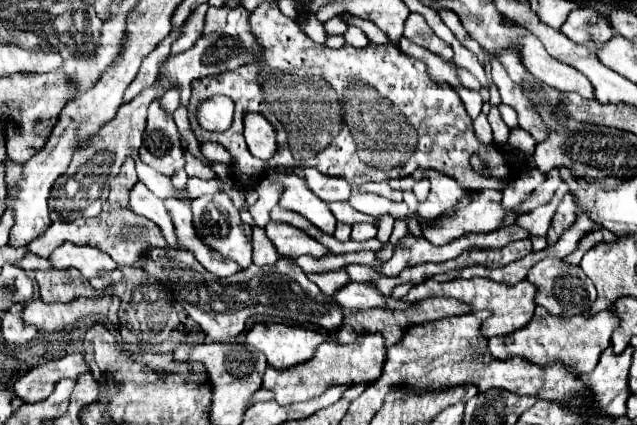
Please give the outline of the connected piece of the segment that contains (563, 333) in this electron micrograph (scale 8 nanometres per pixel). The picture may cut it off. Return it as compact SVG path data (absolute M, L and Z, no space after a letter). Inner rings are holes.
M538 306L532 322L528 326L524 326L524 330L516 330L516 332L512 332L508 336L494 336L494 338L490 338L488 340L488 354L492 354L494 358L522 356L522 358L528 358L528 360L532 360L536 364L542 364L542 366L546 366L546 362L564 360L568 370L572 370L572 372L580 370L580 374L588 374L588 372L592 372L596 368L600 354L610 346L610 336L612 336L612 332L618 326L620 326L620 318L618 318L614 308L598 312L596 316L584 316L584 314L578 314L578 316L552 316L546 308Z

